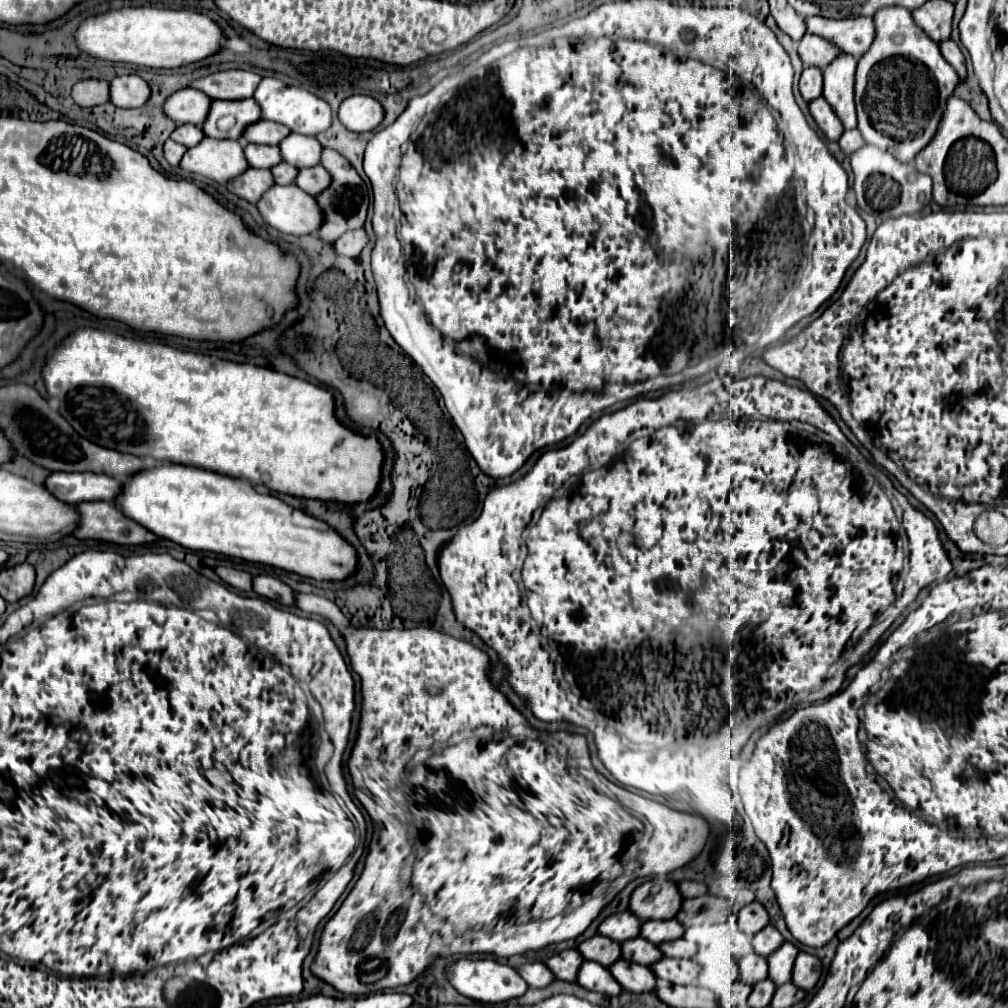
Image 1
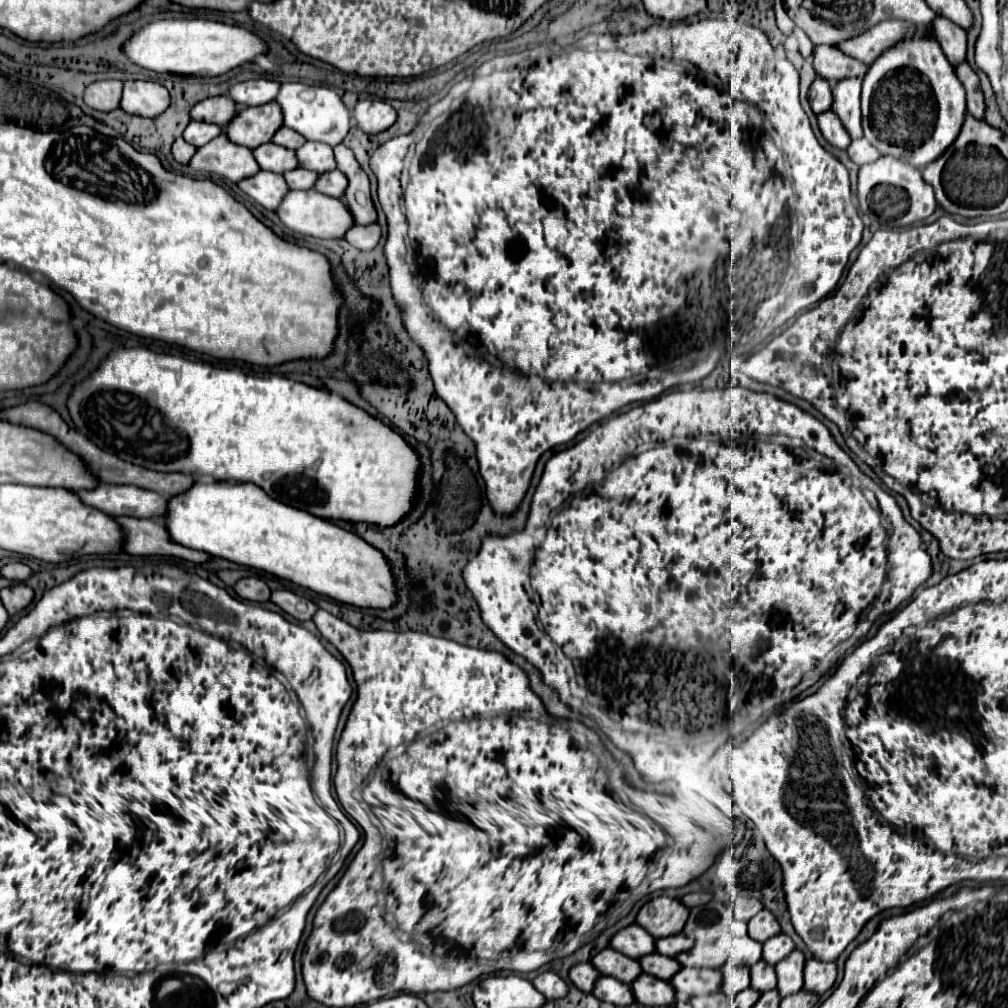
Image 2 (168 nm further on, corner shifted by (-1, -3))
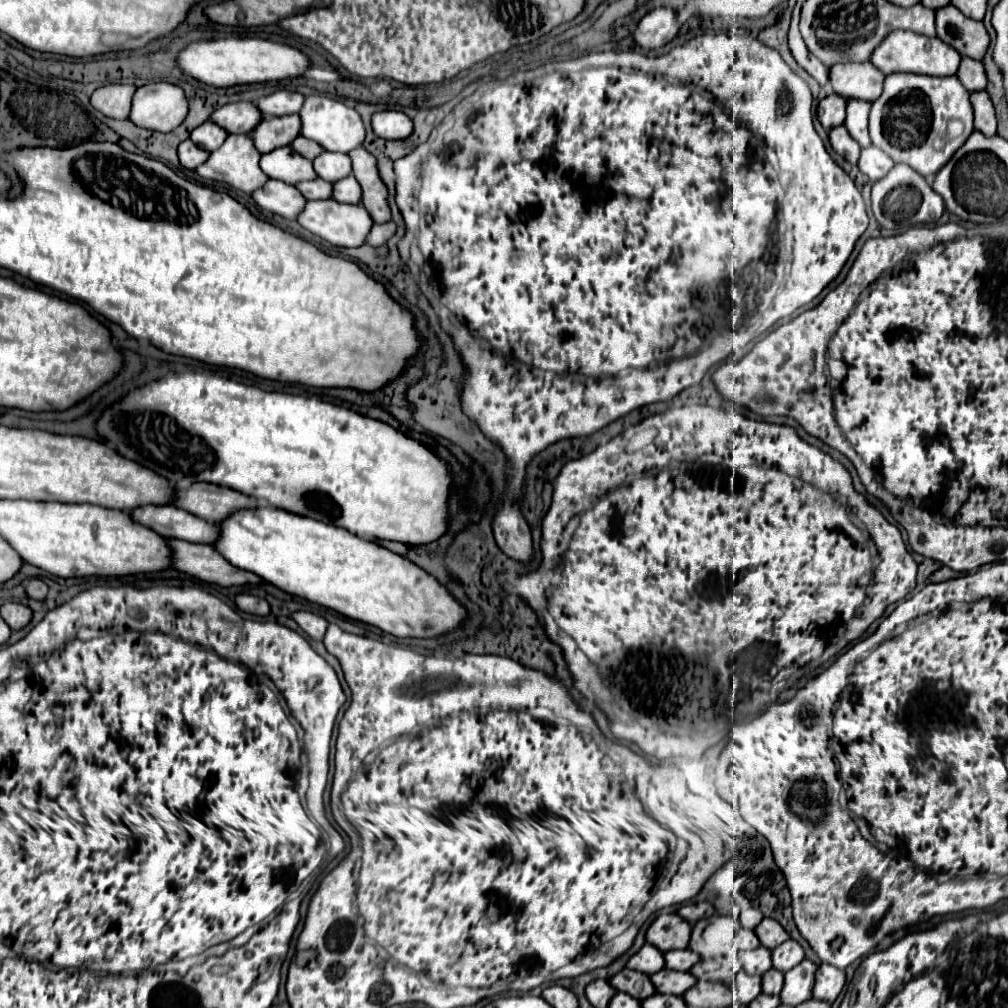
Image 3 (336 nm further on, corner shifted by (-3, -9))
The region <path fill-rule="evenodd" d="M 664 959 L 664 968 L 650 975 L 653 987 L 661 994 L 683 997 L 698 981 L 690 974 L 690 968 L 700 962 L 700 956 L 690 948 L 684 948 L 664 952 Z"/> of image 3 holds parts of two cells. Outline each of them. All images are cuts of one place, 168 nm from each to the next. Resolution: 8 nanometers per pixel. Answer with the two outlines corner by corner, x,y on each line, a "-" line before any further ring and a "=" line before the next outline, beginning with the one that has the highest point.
690,948
669,950
664,952
665,968
671,971
690,971
694,964
700,962
700,956
696,952
692,952
=
665,967
659,972
652,973
650,977
656,992
681,997
698,981
695,976
690,974
690,971
671,971

